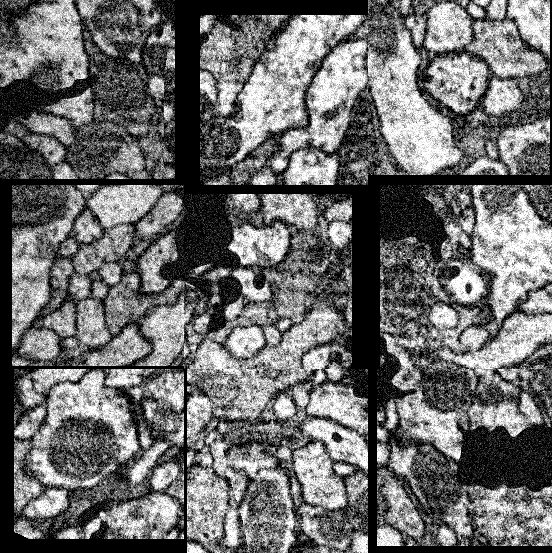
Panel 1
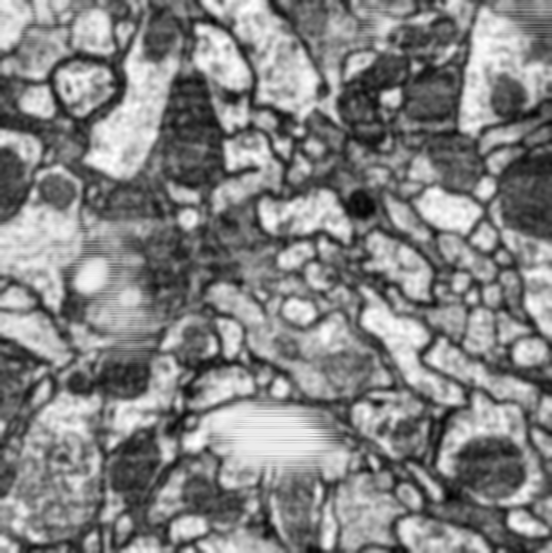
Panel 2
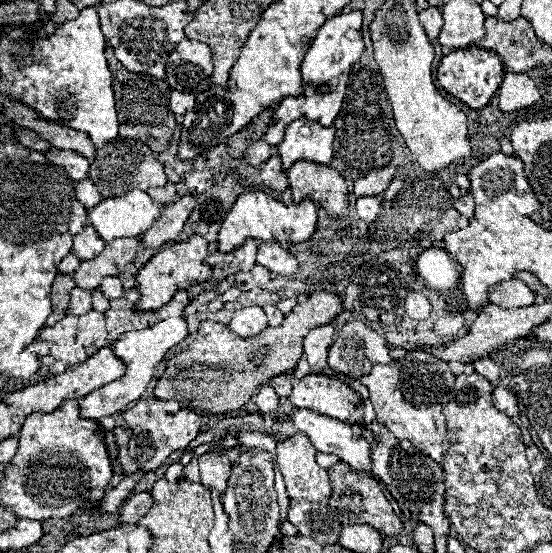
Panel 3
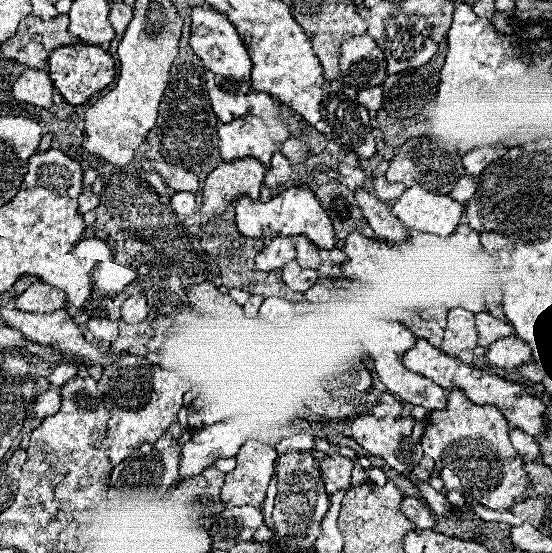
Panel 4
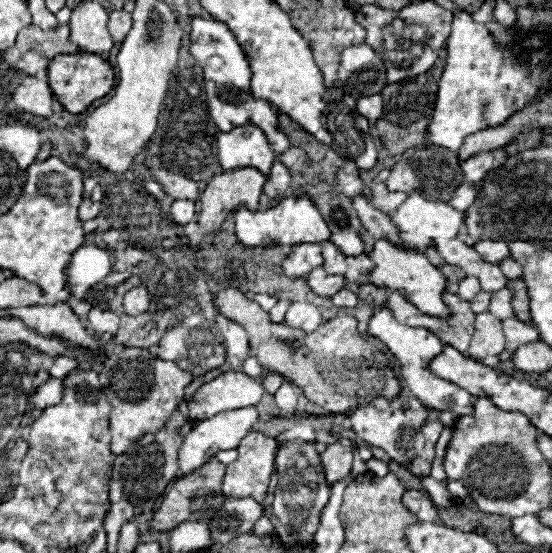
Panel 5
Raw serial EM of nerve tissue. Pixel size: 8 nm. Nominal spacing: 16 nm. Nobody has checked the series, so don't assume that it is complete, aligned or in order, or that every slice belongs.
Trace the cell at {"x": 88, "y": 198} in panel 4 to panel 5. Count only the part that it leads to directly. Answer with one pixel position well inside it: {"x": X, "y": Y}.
{"x": 89, "y": 210}

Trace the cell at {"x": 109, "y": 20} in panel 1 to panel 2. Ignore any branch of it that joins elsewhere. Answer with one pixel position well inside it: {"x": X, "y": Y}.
{"x": 430, "y": 32}

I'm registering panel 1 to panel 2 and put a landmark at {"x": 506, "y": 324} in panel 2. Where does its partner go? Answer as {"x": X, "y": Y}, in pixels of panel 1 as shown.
{"x": 64, "y": 316}

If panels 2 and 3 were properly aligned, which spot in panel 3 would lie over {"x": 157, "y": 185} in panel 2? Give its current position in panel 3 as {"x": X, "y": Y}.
{"x": 398, "y": 174}

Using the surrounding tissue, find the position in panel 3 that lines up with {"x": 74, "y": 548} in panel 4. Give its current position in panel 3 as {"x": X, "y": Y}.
{"x": 477, "y": 544}

